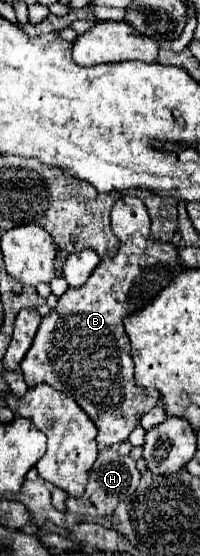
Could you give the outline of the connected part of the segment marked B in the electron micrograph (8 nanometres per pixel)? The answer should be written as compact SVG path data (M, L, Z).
M135 196L119 198L111 212L111 226L115 236L121 240L117 256L101 260L81 288L69 288L59 298L57 306L41 320L35 340L19 366L29 388L39 384L49 384L55 390L75 398L75 402L97 426L99 446L115 446L125 442L129 434L139 426L141 416L159 404L157 390L147 390L147 392L143 392L141 388L137 390L137 384L133 380L133 362L127 346L127 334L123 328L123 316L145 306L169 284L169 280L173 280L183 270L177 260L177 248L173 244L155 242L149 236L149 226L151 226L149 214L139 198Z

